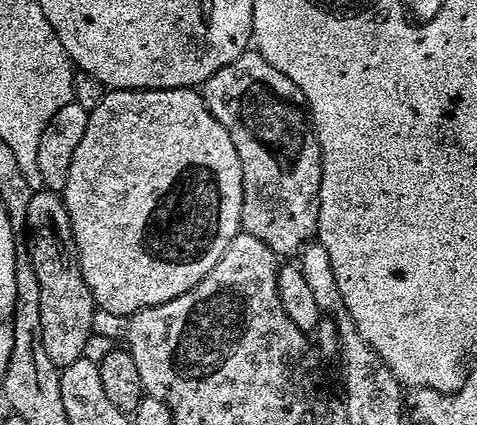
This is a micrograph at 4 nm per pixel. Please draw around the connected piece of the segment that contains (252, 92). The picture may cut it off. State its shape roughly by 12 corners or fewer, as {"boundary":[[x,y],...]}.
{"boundary":[[254,49],[202,84],[238,157],[243,234],[317,234],[320,146]]}

